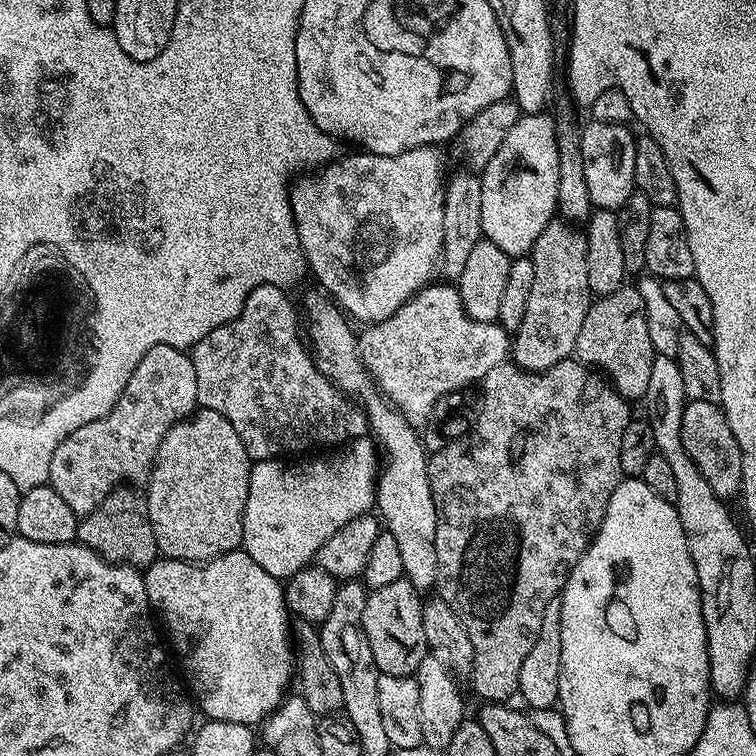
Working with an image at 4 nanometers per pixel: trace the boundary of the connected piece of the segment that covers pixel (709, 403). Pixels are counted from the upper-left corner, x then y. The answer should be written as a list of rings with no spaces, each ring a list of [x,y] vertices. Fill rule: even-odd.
[[[692,398],[682,410],[682,446],[684,452],[698,466],[702,478],[714,490],[719,500],[731,502],[741,495],[742,482],[742,450],[738,450],[738,438],[734,438],[734,430],[730,430],[730,422],[726,422],[726,414],[715,399]]]

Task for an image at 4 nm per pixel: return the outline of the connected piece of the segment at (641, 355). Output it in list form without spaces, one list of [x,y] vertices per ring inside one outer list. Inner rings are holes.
[[[625,286],[614,290],[614,294],[593,299],[582,322],[582,330],[578,330],[575,359],[593,369],[603,370],[612,387],[625,400],[640,402],[650,386],[652,359],[656,355],[650,342],[640,291],[635,286]]]

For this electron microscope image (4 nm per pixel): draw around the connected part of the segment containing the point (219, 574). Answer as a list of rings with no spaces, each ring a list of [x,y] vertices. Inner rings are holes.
[[[243,550],[227,552],[221,556],[215,556],[212,560],[205,560],[203,563],[157,558],[150,567],[143,569],[142,575],[149,605],[158,609],[159,619],[160,616],[164,619],[164,624],[168,627],[169,634],[172,635],[173,646],[180,651],[182,659],[188,660],[188,676],[192,679],[190,692],[198,705],[199,711],[201,708],[205,712],[203,715],[209,720],[238,722],[249,726],[256,726],[267,720],[280,707],[289,691],[289,689],[287,690],[288,683],[291,680],[293,683],[294,680],[294,640],[290,635],[290,613],[284,601],[284,584],[277,577],[271,576],[266,570],[262,570],[262,566],[258,566],[258,562],[254,562],[254,558],[250,558],[248,553]]]

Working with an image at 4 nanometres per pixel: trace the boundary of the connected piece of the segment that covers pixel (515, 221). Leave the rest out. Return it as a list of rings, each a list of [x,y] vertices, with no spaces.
[[[540,114],[521,115],[519,125],[506,134],[498,154],[482,170],[483,239],[494,242],[513,258],[531,253],[538,234],[548,225],[547,212],[556,207],[558,162],[549,158],[556,138],[554,128],[539,128],[545,119]]]

